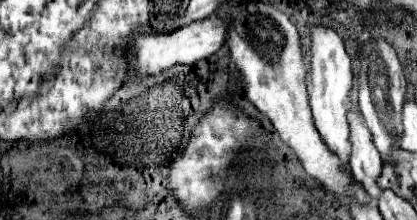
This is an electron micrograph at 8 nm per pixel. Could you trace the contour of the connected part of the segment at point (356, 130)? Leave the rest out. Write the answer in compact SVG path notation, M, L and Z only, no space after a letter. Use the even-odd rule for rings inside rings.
M348 112L350 124L350 172L360 182L372 200L378 200L380 188L376 186L376 178L382 170L382 158L372 142L372 134L360 112Z

